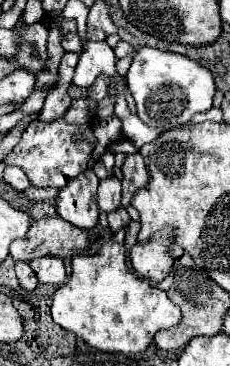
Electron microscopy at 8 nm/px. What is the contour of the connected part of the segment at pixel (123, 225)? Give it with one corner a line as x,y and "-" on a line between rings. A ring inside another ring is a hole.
124,208
114,210
114,214
108,214
108,222
110,222
110,230
118,232
118,230
126,230
130,224
130,216

